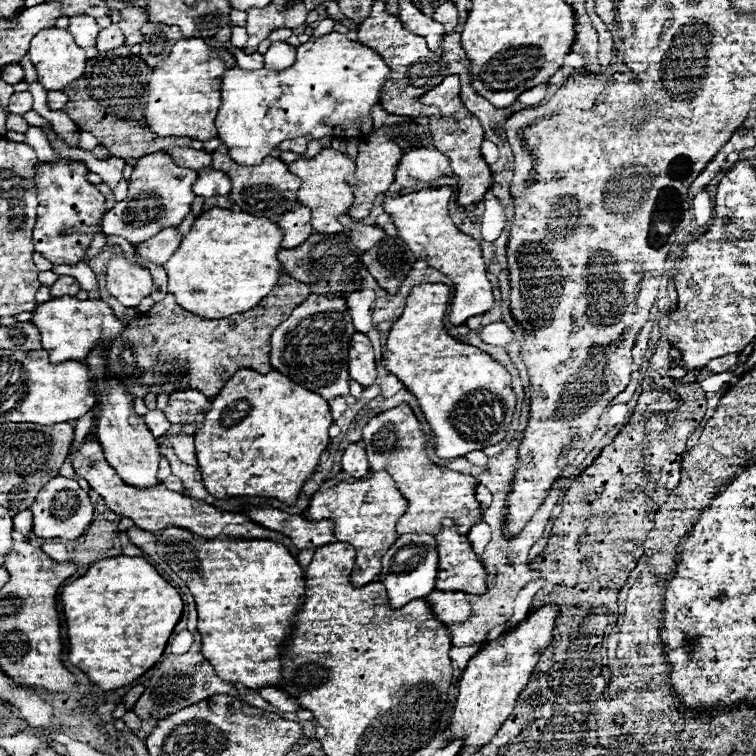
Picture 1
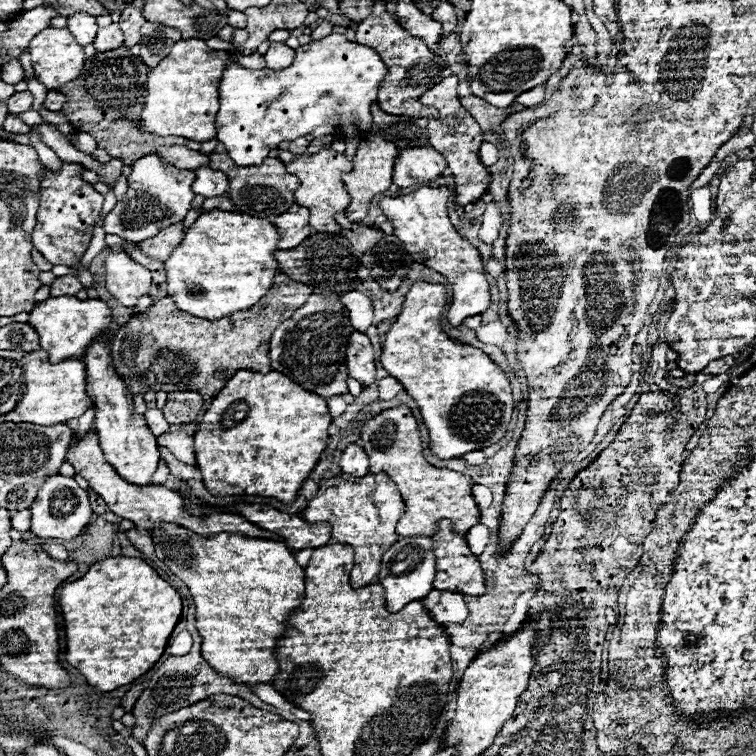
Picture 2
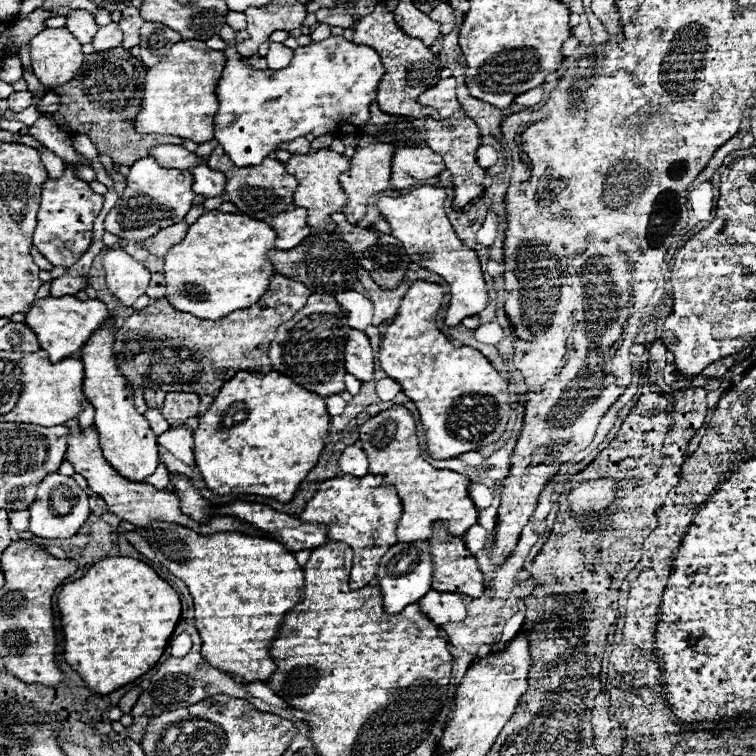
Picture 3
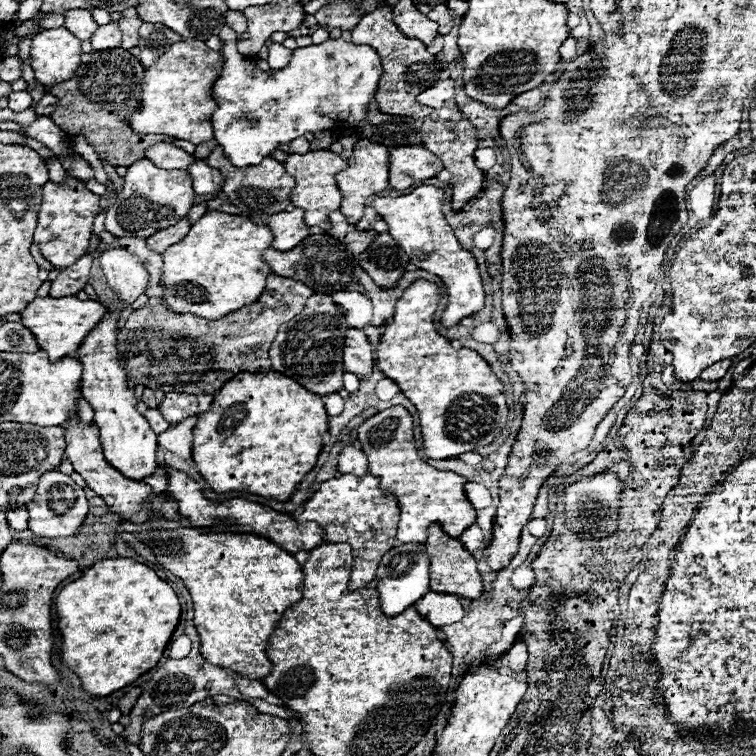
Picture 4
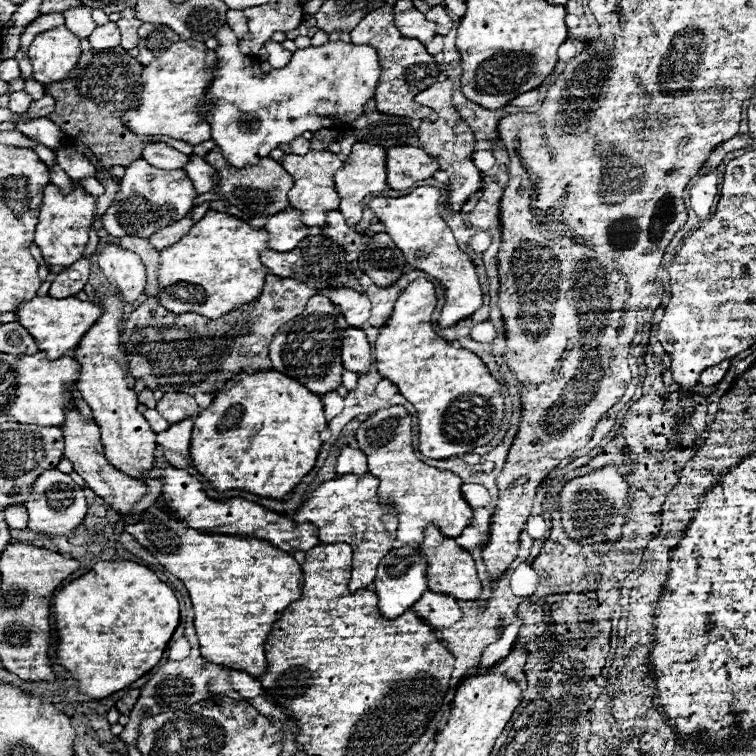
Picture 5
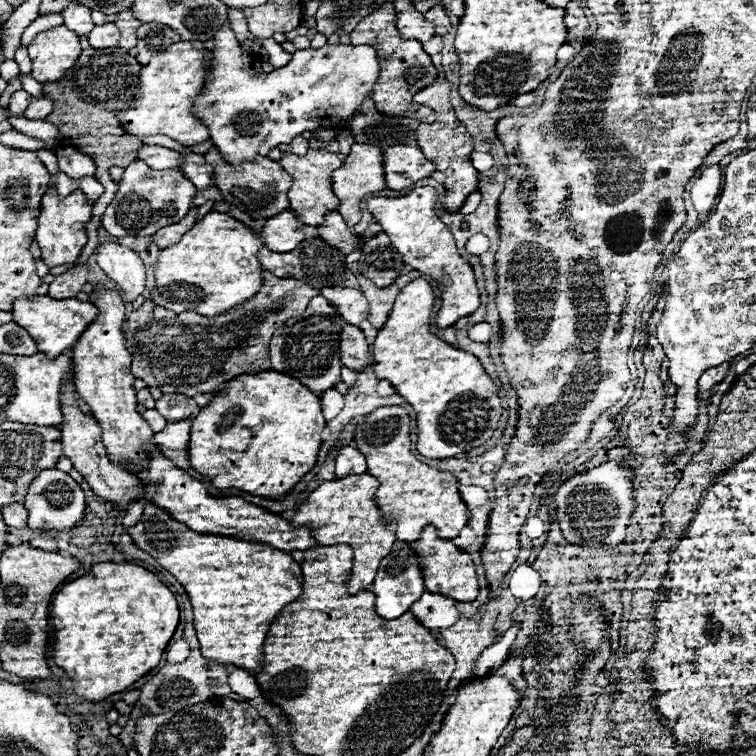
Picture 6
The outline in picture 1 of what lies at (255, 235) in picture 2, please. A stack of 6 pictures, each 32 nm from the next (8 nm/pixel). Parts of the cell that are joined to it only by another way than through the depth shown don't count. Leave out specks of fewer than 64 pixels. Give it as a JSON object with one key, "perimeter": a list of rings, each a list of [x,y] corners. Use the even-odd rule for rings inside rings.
{"perimeter":[[[226,208],[202,212],[190,234],[182,238],[178,250],[164,264],[168,292],[176,296],[176,302],[184,310],[210,320],[246,312],[272,292],[282,274],[282,264],[278,264],[280,242],[282,230],[270,218]]]}

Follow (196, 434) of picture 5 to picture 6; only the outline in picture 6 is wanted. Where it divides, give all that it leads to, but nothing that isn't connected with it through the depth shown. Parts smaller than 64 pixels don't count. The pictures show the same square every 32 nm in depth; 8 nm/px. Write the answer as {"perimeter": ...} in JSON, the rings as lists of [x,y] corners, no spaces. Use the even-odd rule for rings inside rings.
{"perimeter":[[[274,370],[258,374],[240,374],[226,382],[226,388],[216,394],[216,398],[192,418],[192,432],[188,444],[188,456],[194,470],[208,476],[210,482],[224,488],[238,488],[254,496],[280,498],[294,488],[316,466],[318,450],[322,444],[320,432],[326,420],[322,416],[320,398],[302,386],[298,380],[278,374]]]}

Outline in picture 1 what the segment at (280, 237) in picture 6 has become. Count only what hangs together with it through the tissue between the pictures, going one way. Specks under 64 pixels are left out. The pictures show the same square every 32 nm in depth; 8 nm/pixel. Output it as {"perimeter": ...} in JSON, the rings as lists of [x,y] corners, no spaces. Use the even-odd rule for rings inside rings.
{"perimeter":[[[298,206],[298,208],[282,214],[278,218],[278,226],[284,232],[282,248],[296,248],[302,242],[306,242],[306,238],[310,238],[310,234],[314,232],[310,220],[312,220],[312,212],[310,212],[310,208],[304,208],[304,206]]]}

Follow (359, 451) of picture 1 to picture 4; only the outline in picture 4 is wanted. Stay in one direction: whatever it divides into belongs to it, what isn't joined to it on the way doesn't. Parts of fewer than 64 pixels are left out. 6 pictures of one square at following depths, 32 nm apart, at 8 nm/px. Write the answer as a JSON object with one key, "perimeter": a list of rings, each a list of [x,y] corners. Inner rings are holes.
{"perimeter":[[[346,446],[340,452],[340,456],[338,456],[338,472],[342,472],[342,474],[354,474],[354,476],[368,474],[366,454],[360,448]]]}

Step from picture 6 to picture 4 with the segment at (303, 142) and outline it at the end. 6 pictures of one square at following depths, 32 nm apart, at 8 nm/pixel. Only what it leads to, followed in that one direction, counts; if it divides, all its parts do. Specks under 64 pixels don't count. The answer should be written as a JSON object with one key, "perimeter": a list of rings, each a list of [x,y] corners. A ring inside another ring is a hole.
{"perimeter":[[[302,136],[302,138],[296,138],[294,142],[288,142],[288,144],[278,146],[278,148],[288,152],[288,154],[306,154],[306,152],[310,152],[310,142]]]}

